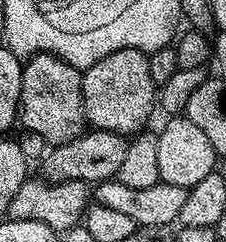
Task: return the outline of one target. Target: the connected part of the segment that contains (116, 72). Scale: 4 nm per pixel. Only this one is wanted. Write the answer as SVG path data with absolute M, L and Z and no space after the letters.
M120 48L120 52L112 52L82 71L82 107L93 129L134 136L145 127L142 125L156 110L156 87L152 72L148 72L149 59L150 55L142 50Z

